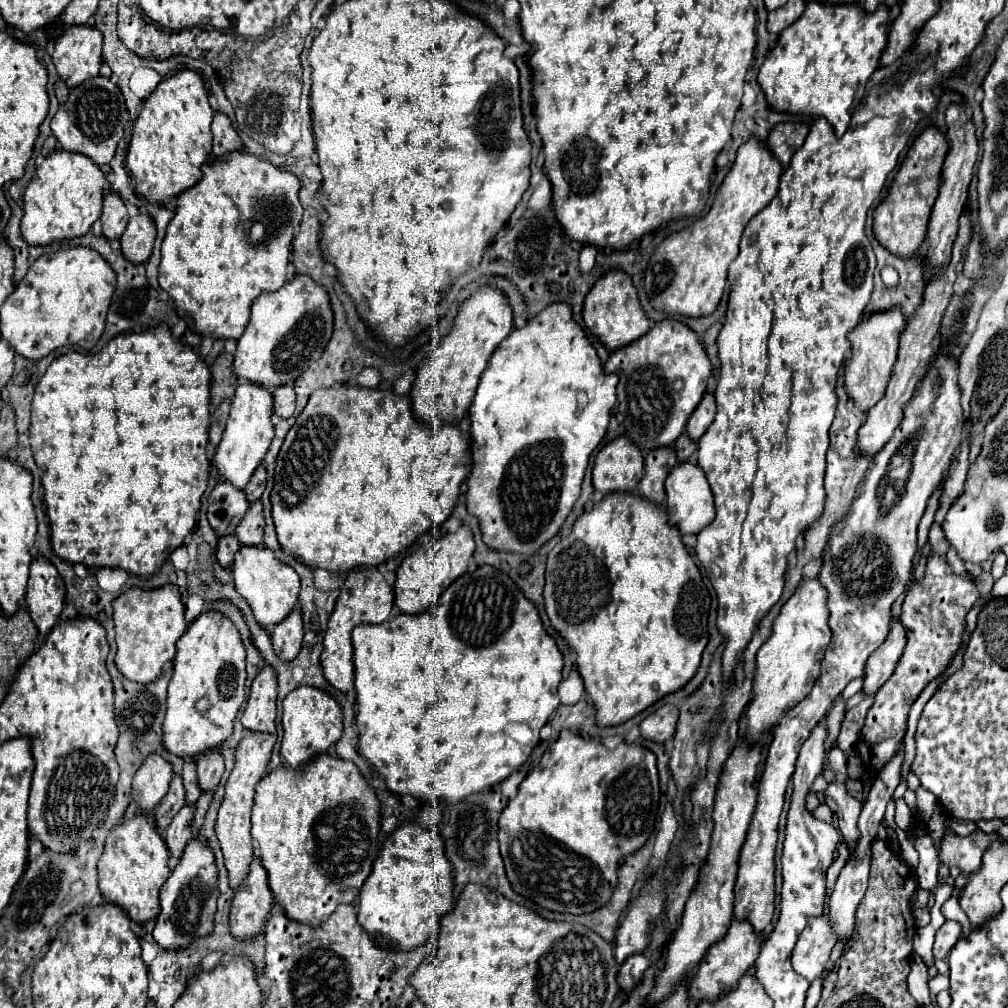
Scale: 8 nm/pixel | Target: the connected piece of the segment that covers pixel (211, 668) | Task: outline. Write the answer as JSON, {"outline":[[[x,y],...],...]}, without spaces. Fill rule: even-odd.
{"outline":[[[217,611],[201,613],[185,631],[185,635],[177,641],[173,677],[167,689],[167,715],[163,721],[163,743],[165,747],[181,757],[193,757],[219,747],[233,733],[233,721],[239,713],[239,707],[245,699],[245,645],[241,641],[241,633],[233,625],[233,621]]]}

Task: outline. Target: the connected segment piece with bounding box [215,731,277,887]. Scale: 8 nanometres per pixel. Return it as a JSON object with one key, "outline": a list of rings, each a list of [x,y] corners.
{"outline":[[[245,731],[245,737],[239,741],[235,749],[235,767],[225,783],[225,797],[219,807],[217,825],[215,825],[217,839],[225,857],[225,867],[229,871],[231,887],[237,887],[243,883],[249,871],[249,863],[253,859],[253,841],[251,841],[249,829],[251,829],[251,807],[253,807],[253,797],[255,797],[255,785],[265,775],[275,741],[277,741],[277,735]]]}

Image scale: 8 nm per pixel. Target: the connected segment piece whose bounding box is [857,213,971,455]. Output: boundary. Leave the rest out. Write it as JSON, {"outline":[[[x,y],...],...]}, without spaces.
{"outline":[[[963,213],[961,215],[961,225],[959,225],[959,235],[953,243],[953,255],[951,255],[951,261],[949,265],[945,267],[945,271],[937,273],[927,289],[925,289],[925,299],[923,299],[923,305],[919,307],[919,311],[915,313],[915,319],[905,327],[903,335],[901,335],[901,343],[899,343],[899,357],[897,357],[897,363],[895,363],[895,369],[893,369],[893,377],[889,381],[889,387],[885,391],[885,397],[867,411],[867,421],[865,425],[859,429],[859,453],[877,453],[891,437],[893,437],[893,431],[899,427],[901,419],[903,419],[903,407],[905,403],[913,397],[915,389],[919,387],[919,383],[923,381],[923,377],[927,375],[927,367],[929,367],[929,361],[931,361],[931,355],[933,355],[933,337],[937,335],[937,327],[941,323],[941,317],[943,317],[943,311],[945,307],[949,305],[949,299],[951,299],[951,293],[953,293],[953,281],[957,277],[957,273],[961,271],[963,267],[963,257],[965,257],[965,247],[971,239],[971,223],[967,219],[967,215]]]}

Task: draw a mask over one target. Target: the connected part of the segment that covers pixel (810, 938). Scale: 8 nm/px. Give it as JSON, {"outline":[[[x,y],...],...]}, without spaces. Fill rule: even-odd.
{"outline":[[[827,917],[811,919],[793,949],[793,971],[813,983],[825,969],[831,949],[835,945],[835,935],[827,923]]]}

